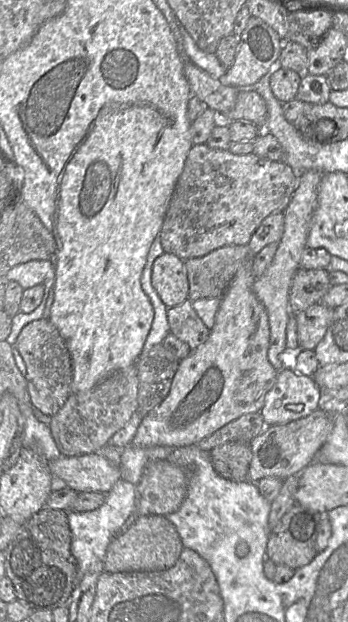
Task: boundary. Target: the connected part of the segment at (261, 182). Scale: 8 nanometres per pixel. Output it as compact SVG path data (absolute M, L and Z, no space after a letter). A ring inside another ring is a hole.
M206 144L193 145L186 158L183 171L176 183L159 233L164 252L174 254L184 261L190 258L203 257L208 253L223 246L247 245L253 233L267 216L275 212L284 212L296 189L298 181L299 174L284 162L264 159L253 153L246 155L235 155L228 150L212 149Z

